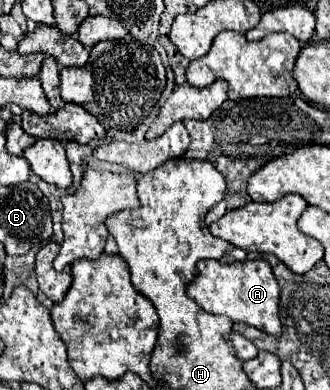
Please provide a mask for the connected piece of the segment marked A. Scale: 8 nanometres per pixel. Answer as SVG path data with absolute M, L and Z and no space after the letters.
M201 260L197 264L197 274L187 286L187 296L193 298L205 312L223 314L233 322L255 326L271 336L281 336L283 326L279 320L279 284L267 260L245 260L231 264L221 260Z

